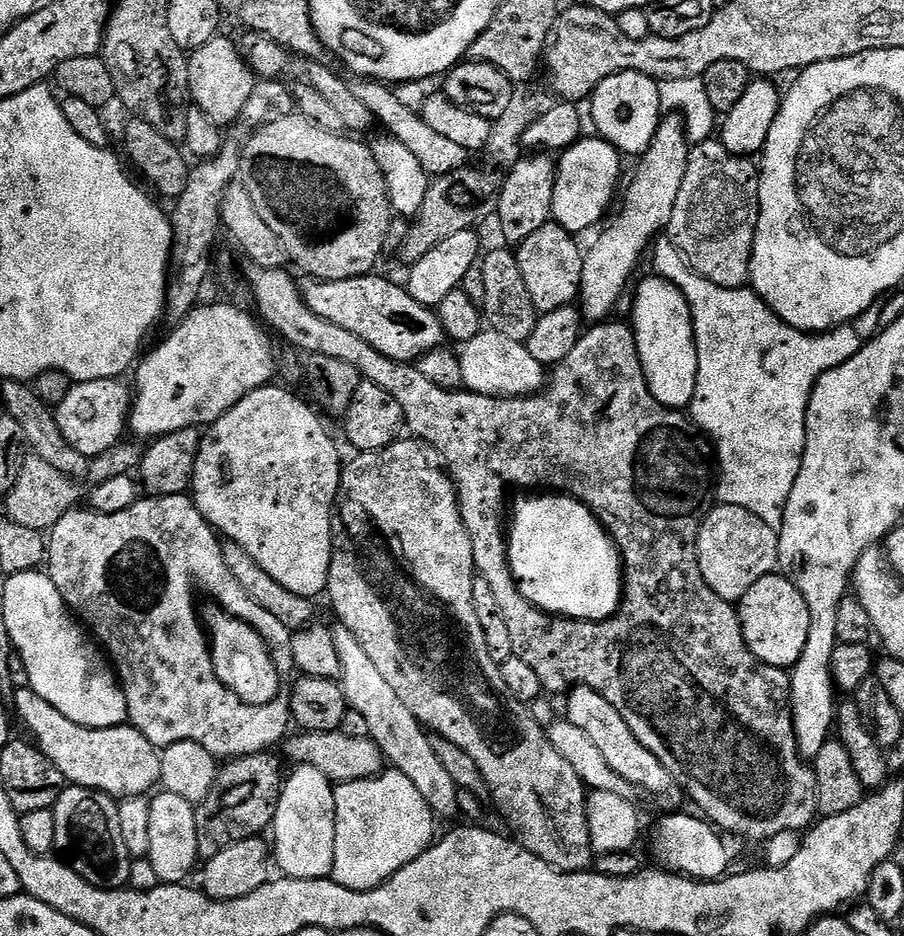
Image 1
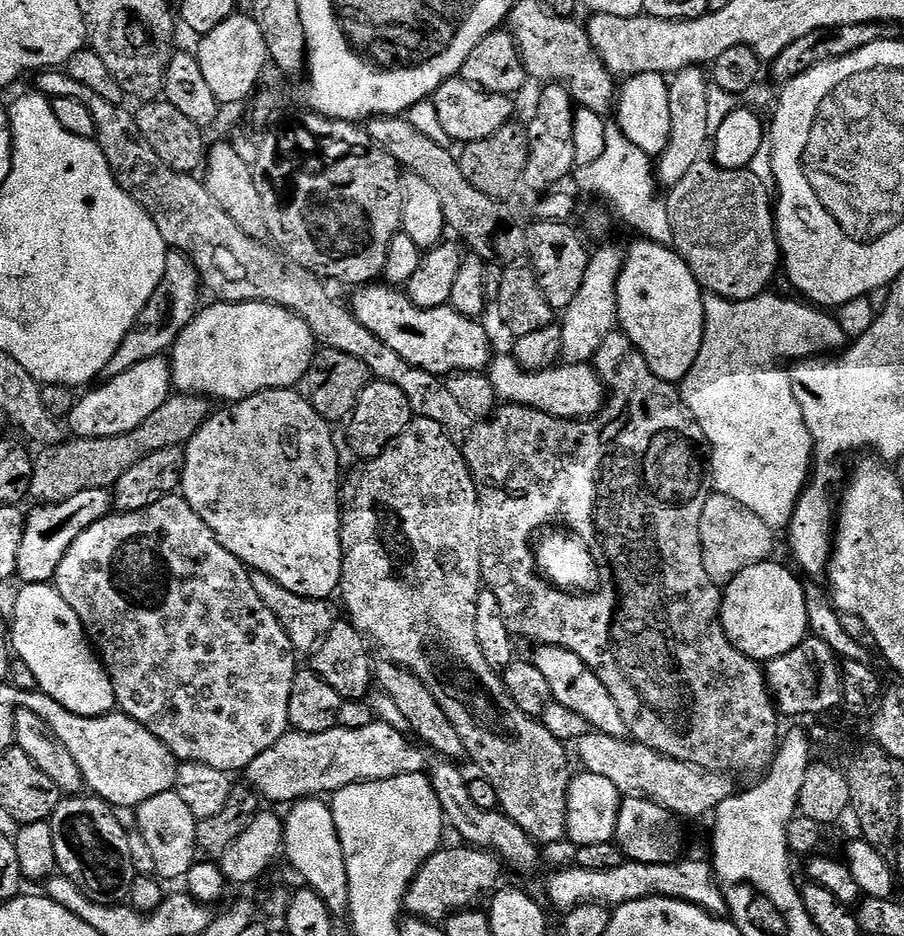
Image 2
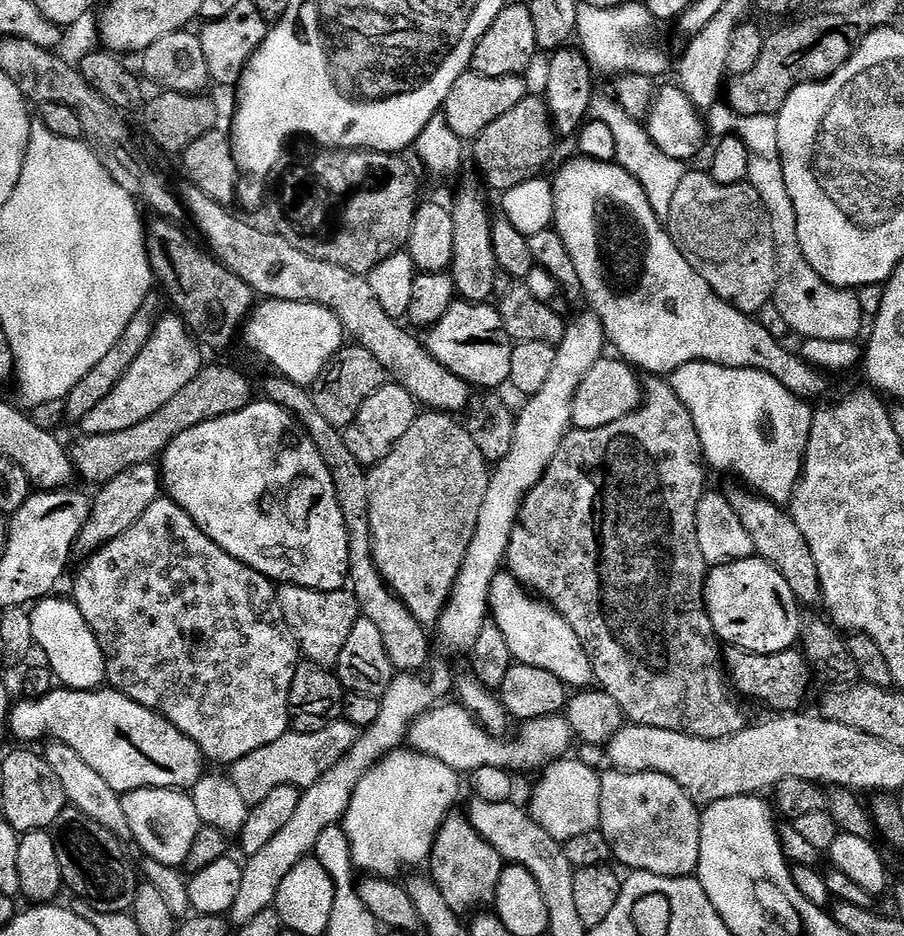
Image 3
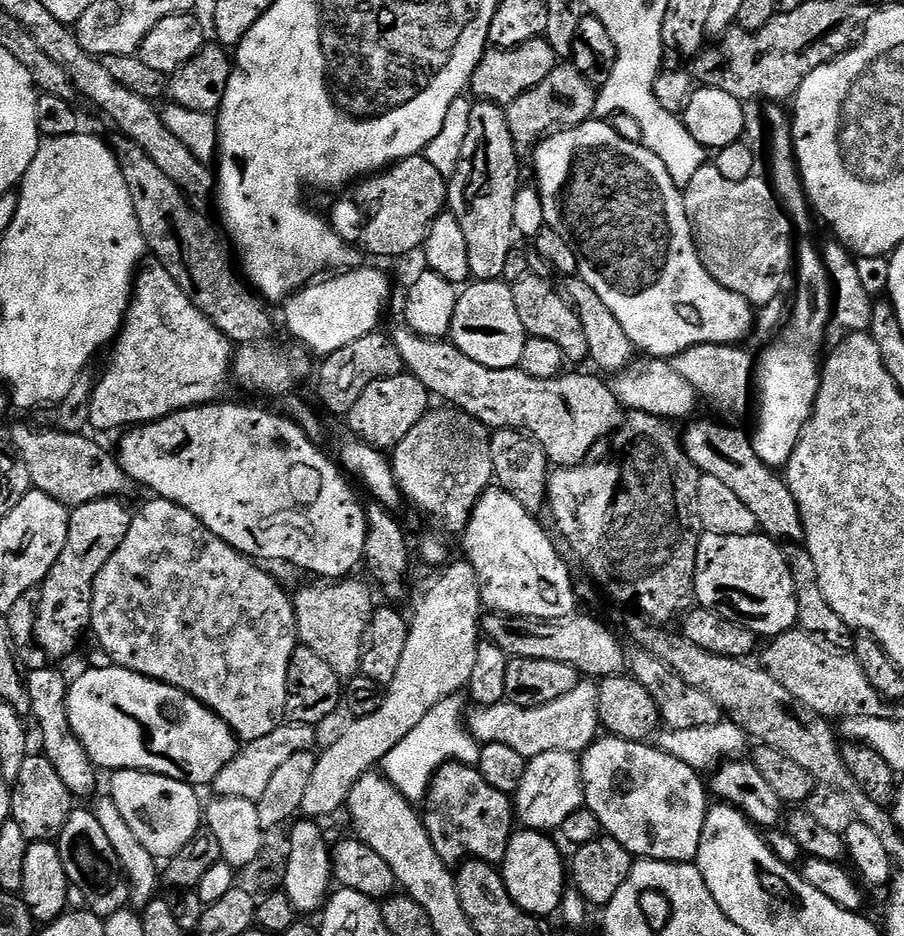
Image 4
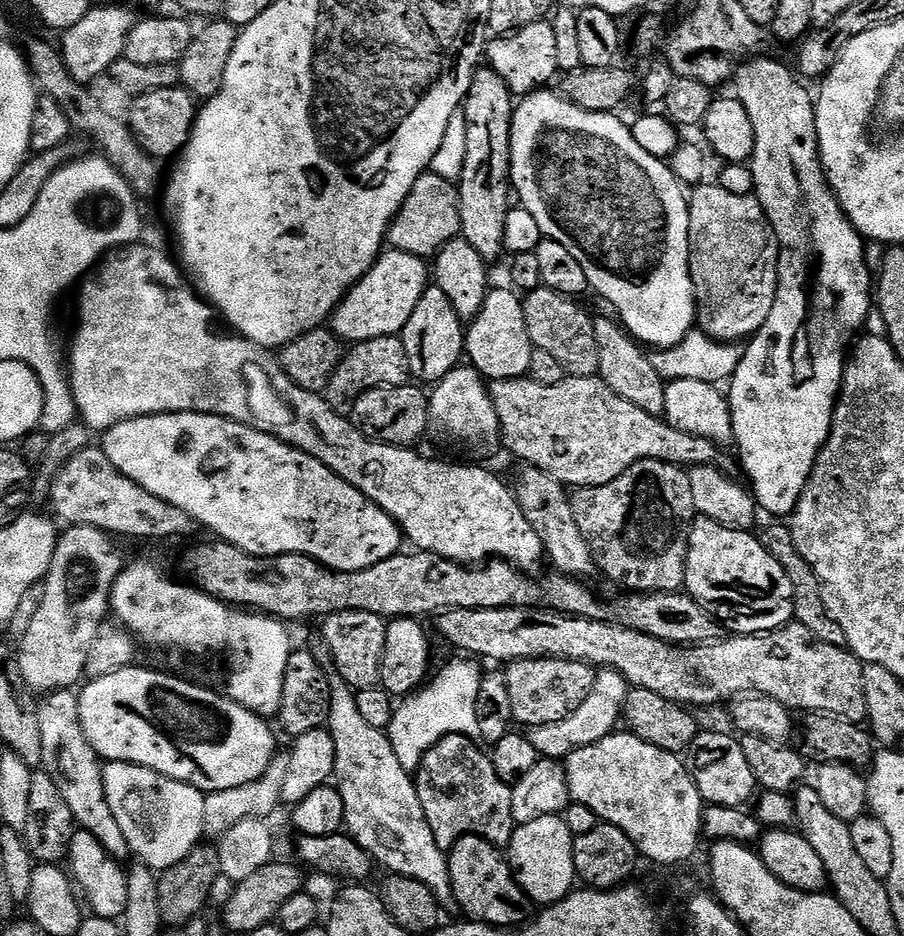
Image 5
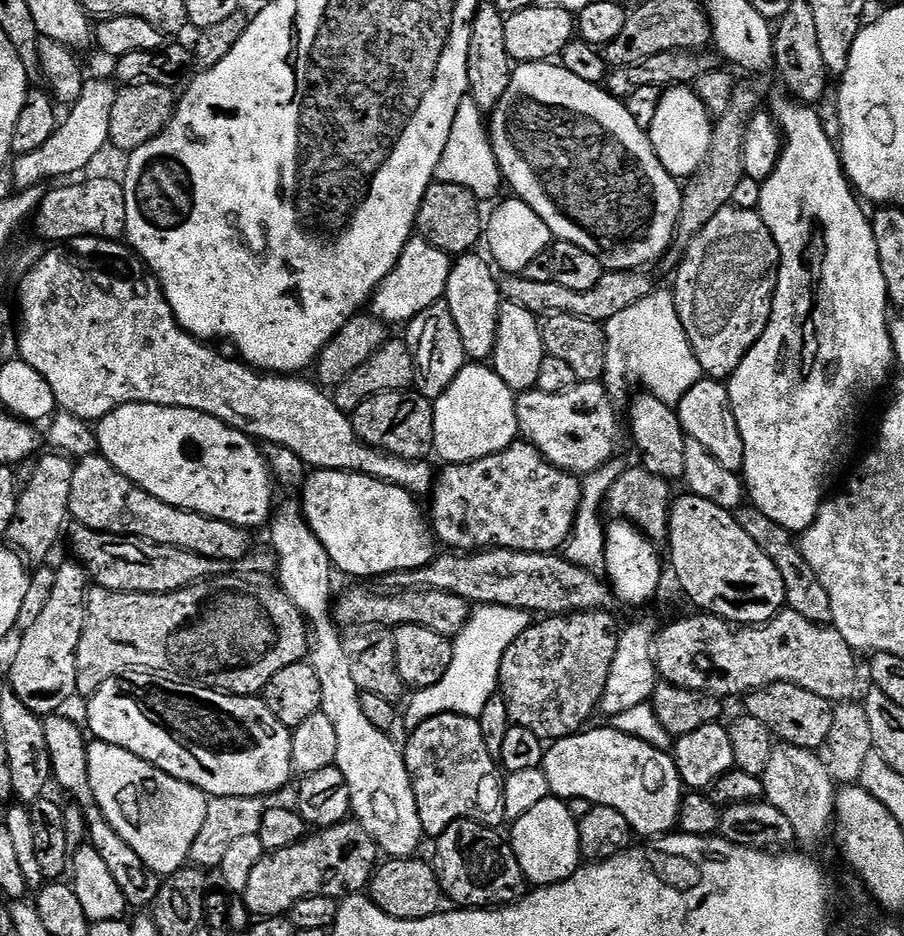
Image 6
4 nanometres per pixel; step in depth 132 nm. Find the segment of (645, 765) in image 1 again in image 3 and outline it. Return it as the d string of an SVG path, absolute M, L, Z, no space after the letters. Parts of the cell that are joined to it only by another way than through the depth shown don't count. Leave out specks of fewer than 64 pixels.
M501 574L494 578L490 586L488 610L490 620L502 632L502 637L506 640L506 645L509 646L509 652L515 663L538 666L538 670L550 670L554 678L558 678L572 690L584 690L593 683L592 663L586 654L583 642L578 638L578 634L574 634L574 626L570 626L570 622L566 622L566 618L562 618L562 614L558 614L551 604L526 590L524 585L517 582L510 574Z

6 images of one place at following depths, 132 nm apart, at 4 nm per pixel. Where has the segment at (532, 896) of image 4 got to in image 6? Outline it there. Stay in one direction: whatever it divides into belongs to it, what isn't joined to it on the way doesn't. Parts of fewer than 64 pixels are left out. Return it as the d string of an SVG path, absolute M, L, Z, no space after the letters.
M550 794L538 802L538 806L526 810L522 818L511 821L510 827L510 843L529 885L543 886L569 880L581 867L578 820L572 816L565 801Z

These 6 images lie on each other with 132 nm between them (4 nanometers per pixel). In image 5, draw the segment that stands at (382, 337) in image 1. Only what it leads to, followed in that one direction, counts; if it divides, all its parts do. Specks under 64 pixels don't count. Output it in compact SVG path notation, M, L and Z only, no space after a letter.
M511 287L489 290L478 314L467 325L464 347L471 367L489 381L519 380L528 376L533 345L523 317L523 299Z

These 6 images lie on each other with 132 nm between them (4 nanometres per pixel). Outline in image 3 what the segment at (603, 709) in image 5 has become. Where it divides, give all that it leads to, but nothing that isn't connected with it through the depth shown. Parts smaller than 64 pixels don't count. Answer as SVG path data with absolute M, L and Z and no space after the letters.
M459 702L452 704L441 703L430 712L424 713L414 725L414 736L416 732L415 751L423 752L430 756L443 757L444 751L449 748L458 759L464 760L463 771L470 774L474 770L478 770L482 766L494 766L495 768L504 768L507 772L519 774L519 772L528 772L531 768L535 770L543 769L545 766L554 763L555 760L563 760L569 755L568 747L574 741L574 733L571 725L563 715L543 716L537 720L529 720L523 725L524 728L520 732L520 736L516 736L513 740L504 740L499 735L493 735L488 732L480 723L473 719L471 713L467 711Z

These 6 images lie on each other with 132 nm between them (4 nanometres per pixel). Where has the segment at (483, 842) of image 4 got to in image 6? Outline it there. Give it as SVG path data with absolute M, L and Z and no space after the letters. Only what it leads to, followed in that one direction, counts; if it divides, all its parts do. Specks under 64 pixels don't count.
M438 714L411 729L409 736L402 751L425 837L441 836L456 820L476 820L489 826L505 823L502 769L486 750L477 717Z

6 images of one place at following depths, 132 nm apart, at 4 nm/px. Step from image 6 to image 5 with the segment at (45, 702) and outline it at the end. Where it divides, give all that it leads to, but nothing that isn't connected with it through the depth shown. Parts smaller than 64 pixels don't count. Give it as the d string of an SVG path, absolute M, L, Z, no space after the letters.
M85 524L65 527L57 535L54 558L50 562L48 575L42 581L44 593L40 596L40 605L37 606L36 613L33 614L32 621L20 640L20 648L18 647L16 661L22 670L25 689L33 693L49 694L64 689L75 689L75 684L79 685L85 679L86 658L90 654L94 638L105 623L104 615L109 615L112 587L122 567L120 552L112 543L114 540L109 533Z

